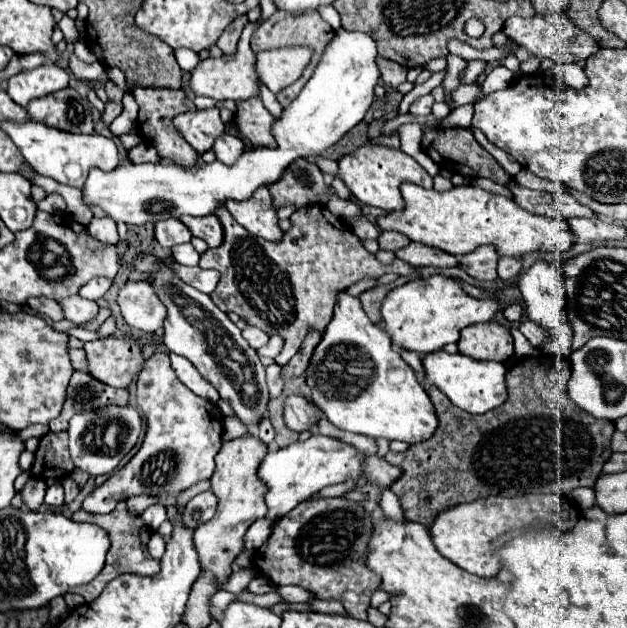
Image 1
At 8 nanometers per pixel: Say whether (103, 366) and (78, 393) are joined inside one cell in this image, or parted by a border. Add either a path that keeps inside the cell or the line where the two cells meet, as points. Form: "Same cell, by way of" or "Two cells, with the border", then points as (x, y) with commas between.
Two cells, with the border (86, 372), (89, 373), (89, 375), (91, 375), (91, 377), (93, 377), (93, 379), (96, 379), (98, 382), (105, 383), (106, 386), (128, 389)

